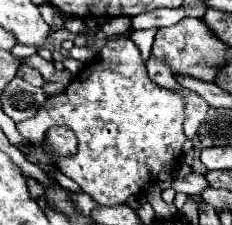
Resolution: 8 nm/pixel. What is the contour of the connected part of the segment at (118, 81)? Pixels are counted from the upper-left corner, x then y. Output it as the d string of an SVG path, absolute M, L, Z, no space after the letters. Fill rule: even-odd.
M119 36L109 40L99 52L99 56L83 66L83 70L71 80L63 94L49 96L33 118L17 124L17 130L25 140L39 144L43 142L49 128L61 124L69 126L79 140L79 152L71 158L59 158L57 160L59 170L71 180L75 180L81 186L81 190L89 194L97 204L115 206L125 204L129 196L143 192L149 180L155 182L157 174L165 164L173 168L179 162L181 146L187 140L183 134L183 122L185 122L183 96L177 94L175 90L167 90L153 84L147 78L145 62L141 58L139 48L133 44L131 38Z

